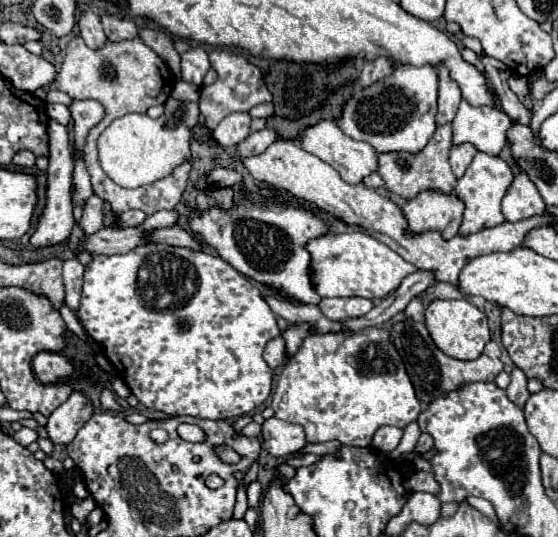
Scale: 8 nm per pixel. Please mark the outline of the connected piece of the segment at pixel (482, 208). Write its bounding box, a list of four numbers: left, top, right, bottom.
[455,153,513,235]

